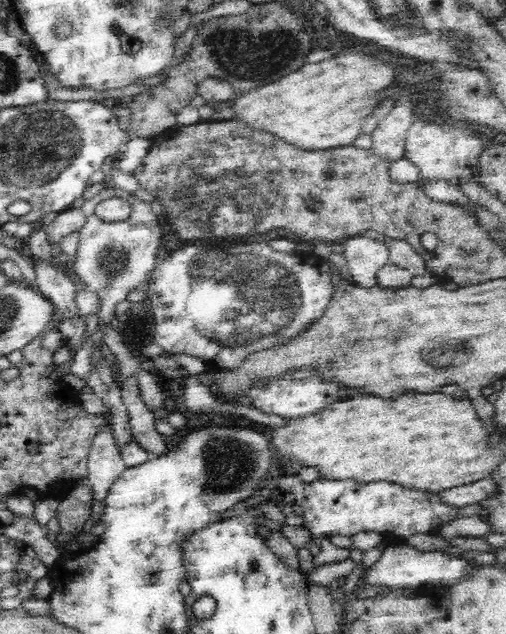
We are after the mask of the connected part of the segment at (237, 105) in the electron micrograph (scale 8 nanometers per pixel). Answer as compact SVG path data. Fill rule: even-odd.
M339 52L335 56L335 59L331 59L331 61L303 64L299 67L299 69L297 69L297 71L284 75L281 79L278 79L273 83L267 83L267 85L261 85L261 87L251 89L251 91L236 94L231 100L229 100L231 106L227 108L231 108L232 119L237 120L237 122L241 122L243 127L271 134L272 136L275 136L279 142L285 142L287 146L293 146L293 148L297 148L305 152L332 150L335 148L349 146L349 143L351 143L351 141L359 135L359 125L361 125L363 117L365 117L365 115L369 115L371 111L379 105L379 101L383 99L381 97L385 91L389 90L392 86L395 80L394 78L392 65L389 63L385 63L384 61L383 63L377 63L377 61L375 61L375 59L371 59L371 57L361 57L359 52ZM376 92L381 92L381 97L374 97Z

